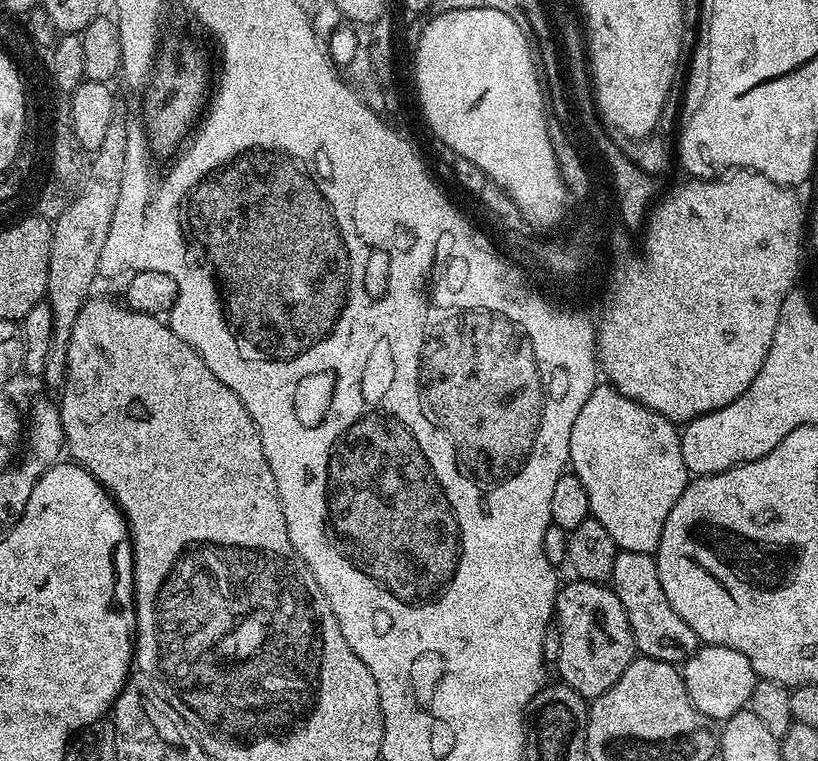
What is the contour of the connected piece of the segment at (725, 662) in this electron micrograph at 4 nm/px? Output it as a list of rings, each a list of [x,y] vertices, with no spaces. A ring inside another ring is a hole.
[[[717,644],[697,648],[695,654],[684,661],[682,675],[694,706],[713,722],[729,720],[734,714],[745,711],[749,707],[752,691],[758,679],[746,654]]]

